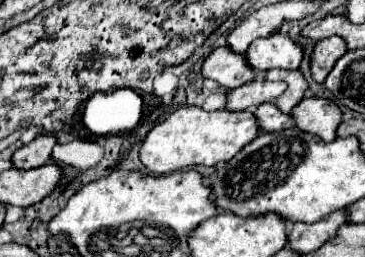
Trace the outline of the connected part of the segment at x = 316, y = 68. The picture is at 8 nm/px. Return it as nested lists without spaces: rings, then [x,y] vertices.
[[[329,37],[323,41],[317,41],[311,53],[311,77],[317,83],[323,83],[329,71],[333,69],[335,61],[347,53],[345,41],[341,37]]]

